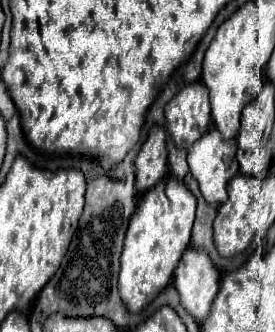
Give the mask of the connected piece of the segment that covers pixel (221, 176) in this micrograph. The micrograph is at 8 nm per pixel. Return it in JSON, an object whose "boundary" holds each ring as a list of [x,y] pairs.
{"boundary":[[[212,127],[188,149],[190,173],[196,177],[200,191],[208,203],[224,203],[226,185],[238,173],[236,139],[224,139]]]}

